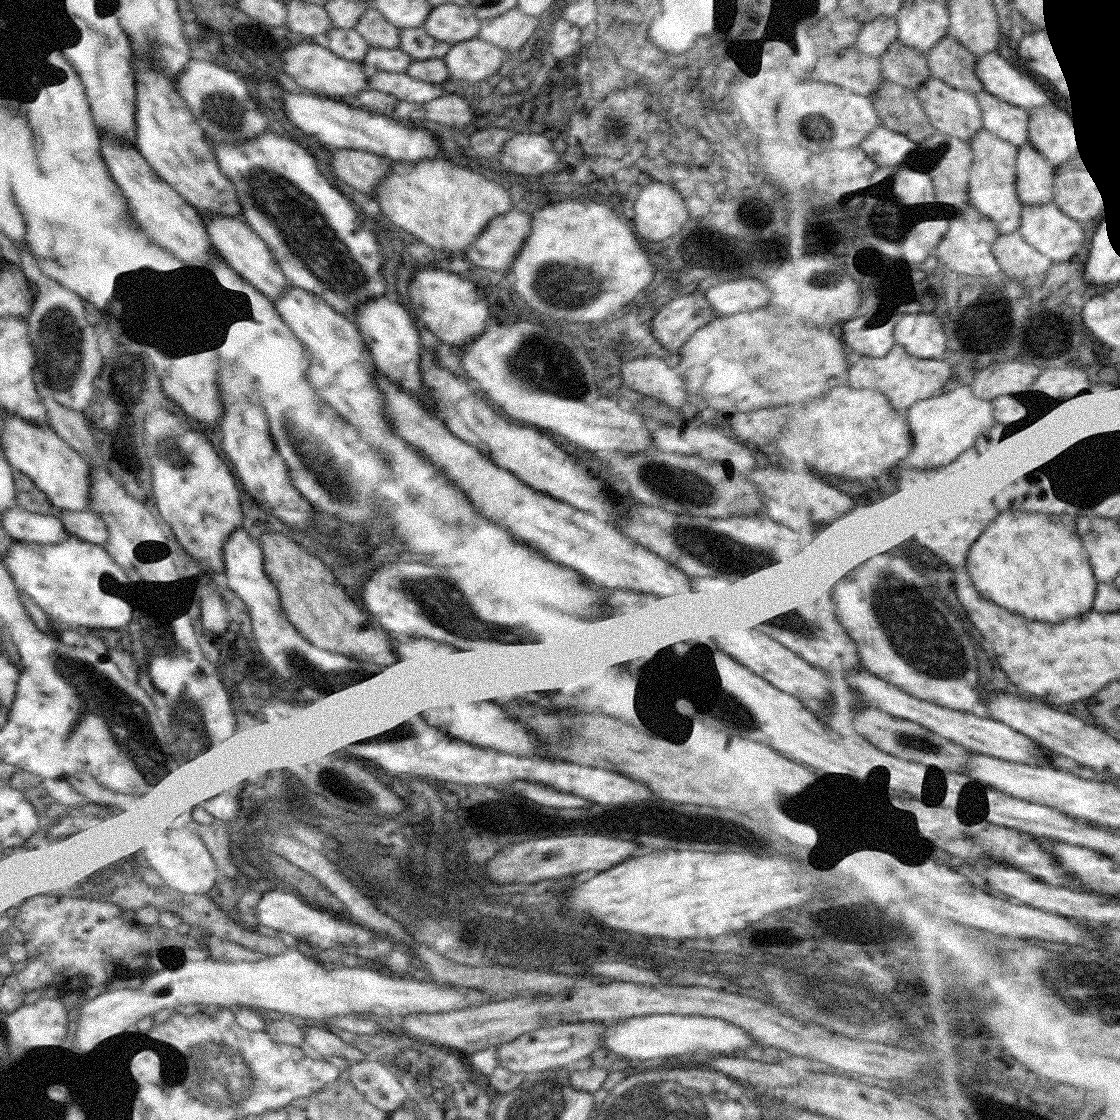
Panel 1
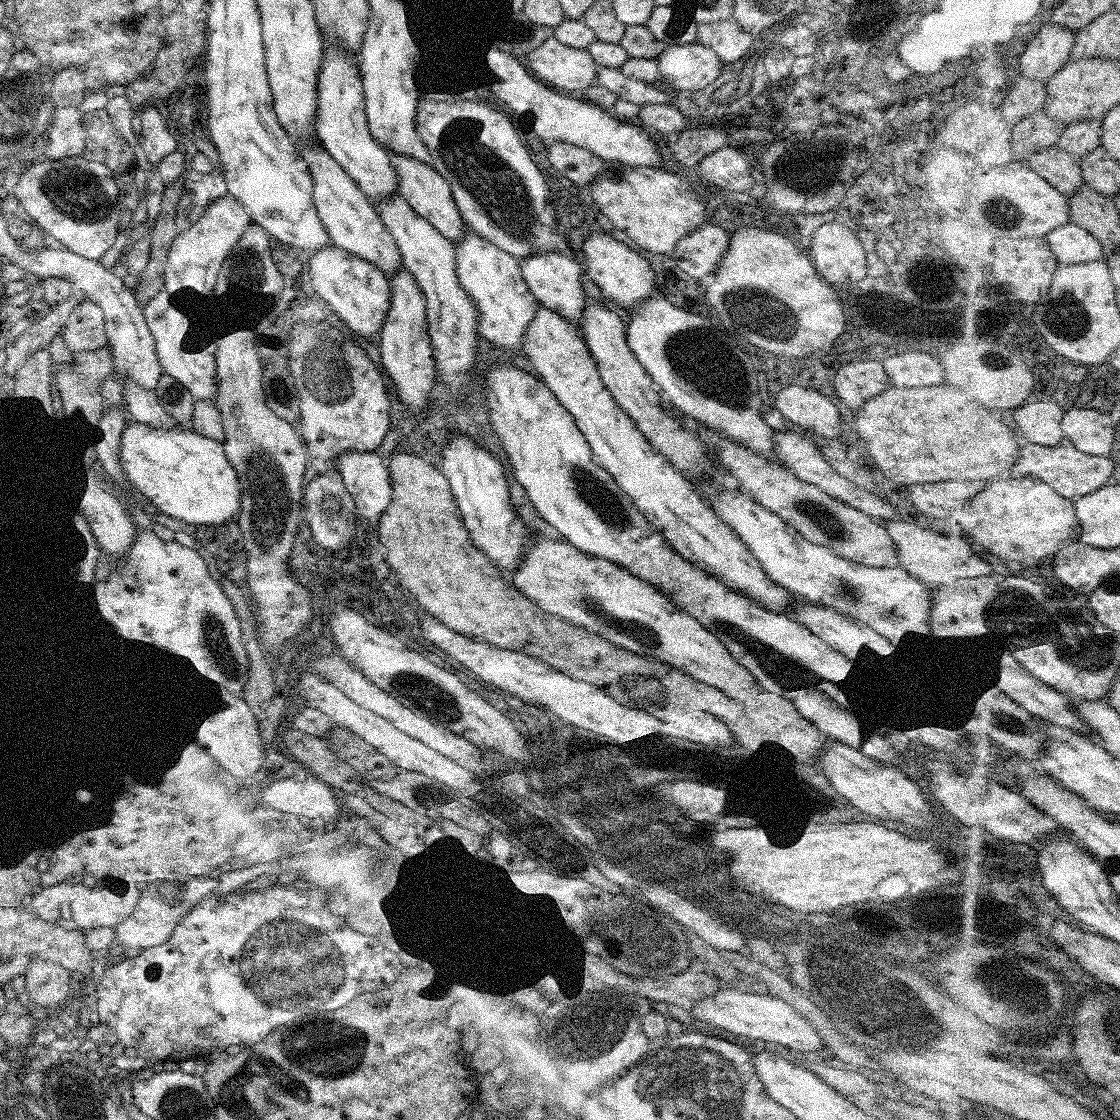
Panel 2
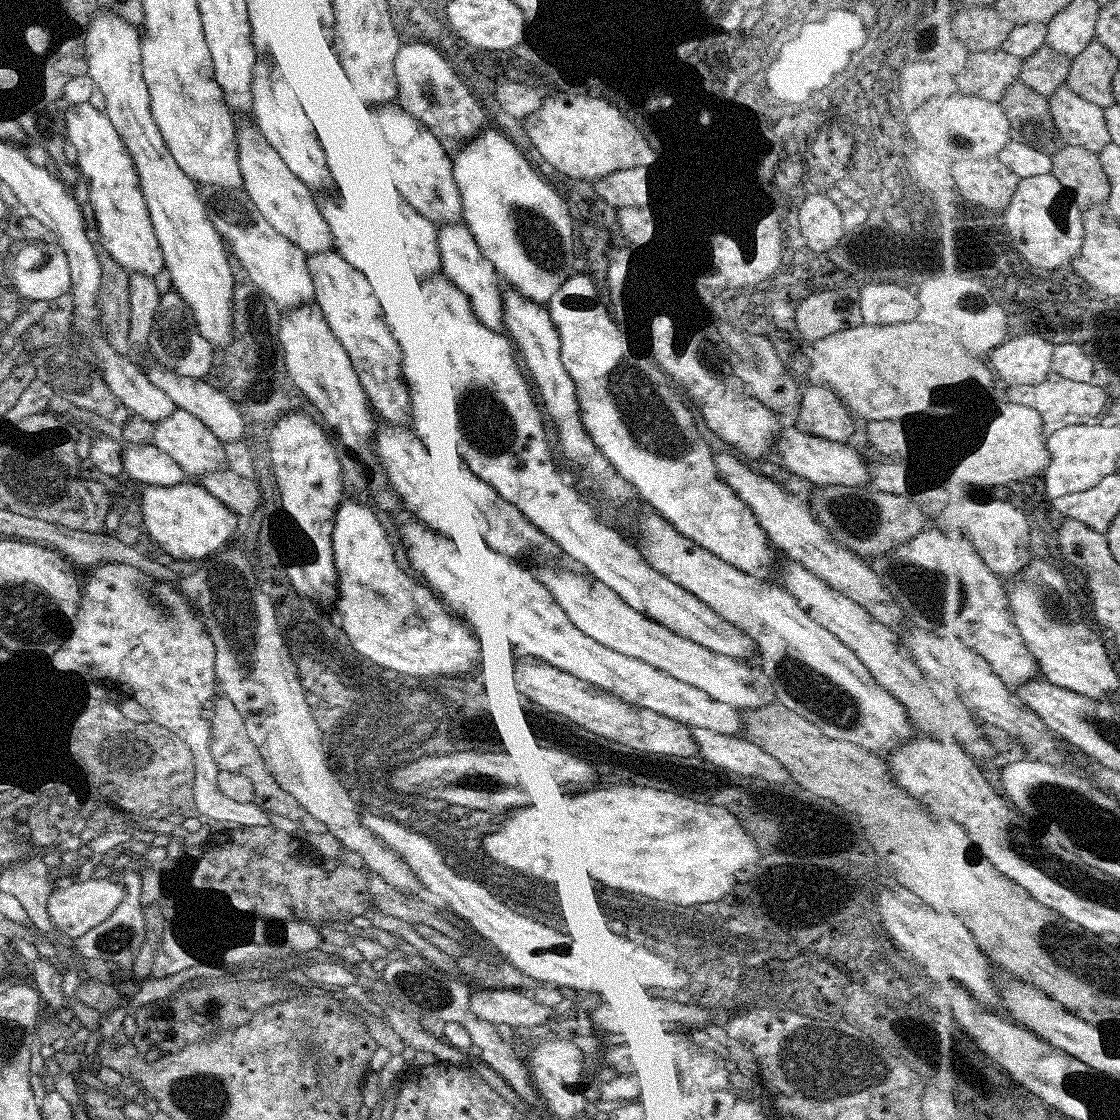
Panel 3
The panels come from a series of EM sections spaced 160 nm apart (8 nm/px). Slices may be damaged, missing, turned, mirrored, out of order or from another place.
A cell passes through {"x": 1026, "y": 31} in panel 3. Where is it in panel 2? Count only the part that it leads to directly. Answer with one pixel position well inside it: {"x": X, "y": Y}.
{"x": 1085, "y": 138}

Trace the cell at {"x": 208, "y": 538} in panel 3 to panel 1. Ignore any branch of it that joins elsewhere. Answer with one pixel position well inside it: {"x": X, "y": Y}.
{"x": 80, "y": 584}

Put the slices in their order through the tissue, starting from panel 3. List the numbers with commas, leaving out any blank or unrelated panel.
3, 1, 2

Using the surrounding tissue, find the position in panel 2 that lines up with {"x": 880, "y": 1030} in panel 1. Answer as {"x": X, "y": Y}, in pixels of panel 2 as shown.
{"x": 905, "y": 1028}

